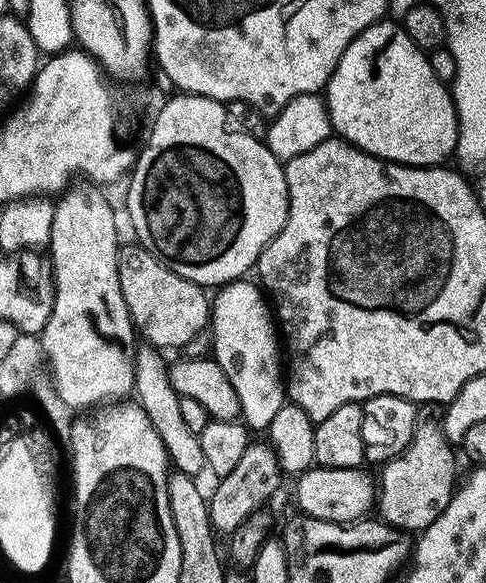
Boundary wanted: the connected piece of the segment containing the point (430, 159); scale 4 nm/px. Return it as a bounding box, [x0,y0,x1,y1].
[324,22,458,167]

